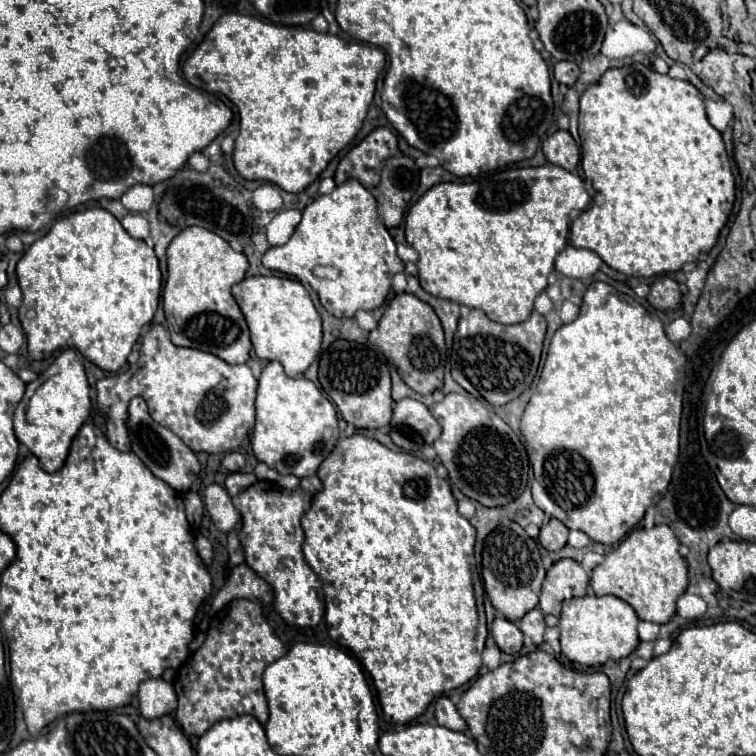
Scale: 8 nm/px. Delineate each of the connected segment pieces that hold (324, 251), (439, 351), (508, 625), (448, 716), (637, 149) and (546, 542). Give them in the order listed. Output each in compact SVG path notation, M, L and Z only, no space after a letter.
M349 179L343 185L335 187L329 195L315 197L303 211L303 219L297 225L295 233L285 245L271 247L263 255L263 265L267 269L293 275L301 283L311 285L317 291L321 305L335 317L353 317L355 311L373 311L385 303L385 297L391 289L391 277L405 269L403 261L397 257L395 241L391 239L389 231L381 223L377 215L377 201L375 197L357 181Z
M399 293L387 305L379 327L369 333L369 341L381 349L381 353L393 361L399 369L399 377L417 393L429 395L443 387L445 369L445 339L443 327L433 307L411 293Z
M497 617L491 625L491 633L493 633L493 639L497 643L497 647L509 655L515 655L521 651L523 647L523 633L519 631L519 627L505 619L505 617Z
M439 697L435 701L435 719L439 725L451 729L451 731L465 731L467 725L461 719L461 715L457 713L455 705L447 699L447 697Z
M641 63L605 71L605 75L580 96L579 137L581 137L581 167L585 179L591 181L595 187L595 197L593 197L593 205L587 211L579 213L579 217L571 223L571 245L573 247L583 247L583 249L595 251L611 269L615 269L623 275L629 275L629 277L653 277L659 273L679 271L685 263L697 261L701 253L707 253L713 249L713 245L717 243L719 231L725 227L729 213L733 209L733 203L735 203L735 179L731 173L731 163L729 163L721 133L707 121L705 103L703 103L699 91L689 81L679 81L669 75L661 75Z
M549 519L549 523L541 527L539 543L549 551L559 551L561 547L567 545L567 535L569 535L569 529L559 519Z

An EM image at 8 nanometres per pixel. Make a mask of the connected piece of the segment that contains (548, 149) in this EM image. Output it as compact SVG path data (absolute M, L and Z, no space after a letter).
M555 131L543 143L543 153L549 163L567 171L575 171L579 165L579 147L569 131Z

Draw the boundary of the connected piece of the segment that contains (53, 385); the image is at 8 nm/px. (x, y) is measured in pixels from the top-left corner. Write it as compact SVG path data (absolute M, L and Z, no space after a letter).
M65 349L49 369L45 369L35 381L27 383L25 395L13 415L15 435L19 443L29 447L29 451L39 459L39 465L47 473L55 473L63 467L69 445L79 427L88 420L91 406L85 369L77 353L73 349Z

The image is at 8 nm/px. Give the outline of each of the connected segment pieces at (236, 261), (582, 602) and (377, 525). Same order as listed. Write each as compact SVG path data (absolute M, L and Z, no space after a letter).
M187 227L183 229L167 247L167 283L163 289L163 309L167 319L167 329L171 333L171 341L179 347L193 347L201 351L209 351L221 357L227 363L247 363L251 351L249 329L245 317L231 295L231 287L243 281L249 269L249 261L243 253L231 249L231 245L219 235L211 233L203 227Z
M587 595L587 597L573 597L565 599L563 611L559 617L561 629L561 649L573 663L581 665L603 665L605 661L613 659L619 661L635 651L639 645L637 637L637 623L639 617L635 609L619 597L613 595Z
M359 433L337 441L331 455L319 467L319 479L323 483L323 489L313 495L311 509L303 515L301 527L305 533L305 541L303 541L305 561L321 577L321 581L325 581L323 583L325 605L327 605L325 621L329 627L329 635L335 643L353 651L353 655L361 661L363 667L371 675L385 721L409 723L427 709L427 705L435 699L437 693L457 689L463 683L471 681L479 673L479 667L482 665L482 653L488 630L483 606L483 582L475 567L476 531L467 519L463 519L457 513L457 503L455 503L449 483L445 479L437 477L436 469L431 463L427 463L415 455L409 455L405 451L391 451L385 445L381 445L379 441L359 435Z

